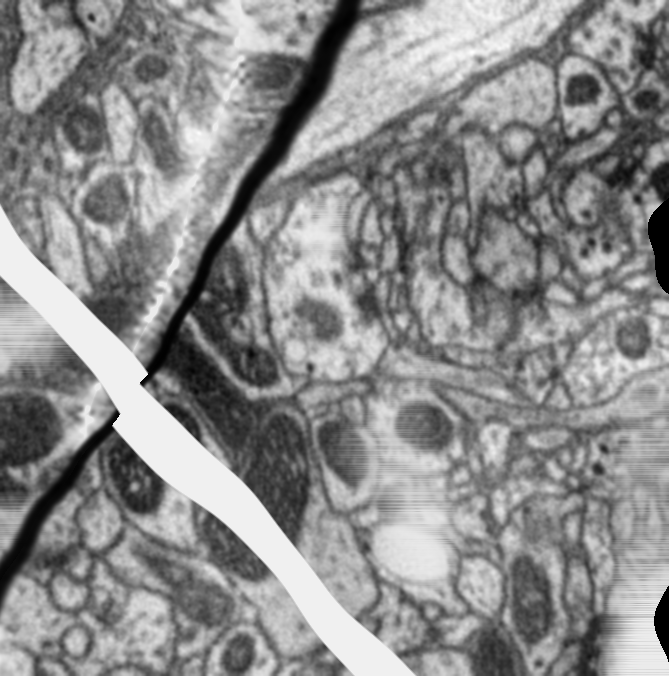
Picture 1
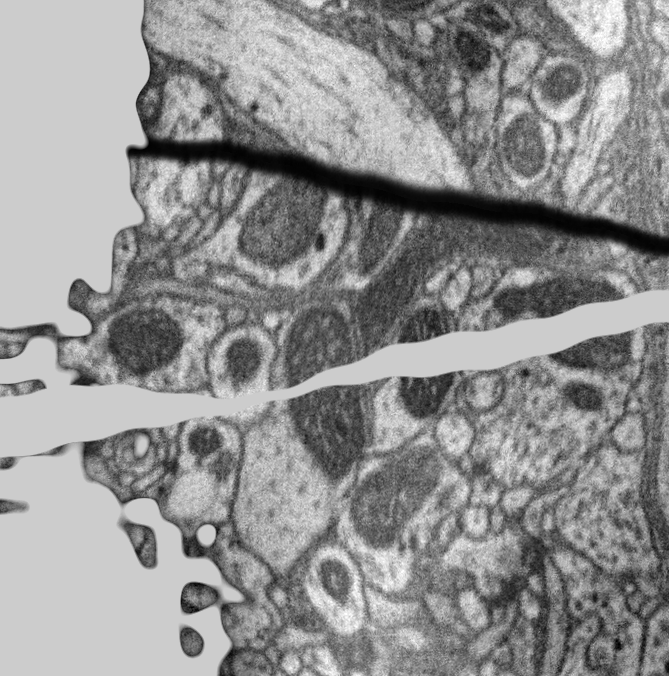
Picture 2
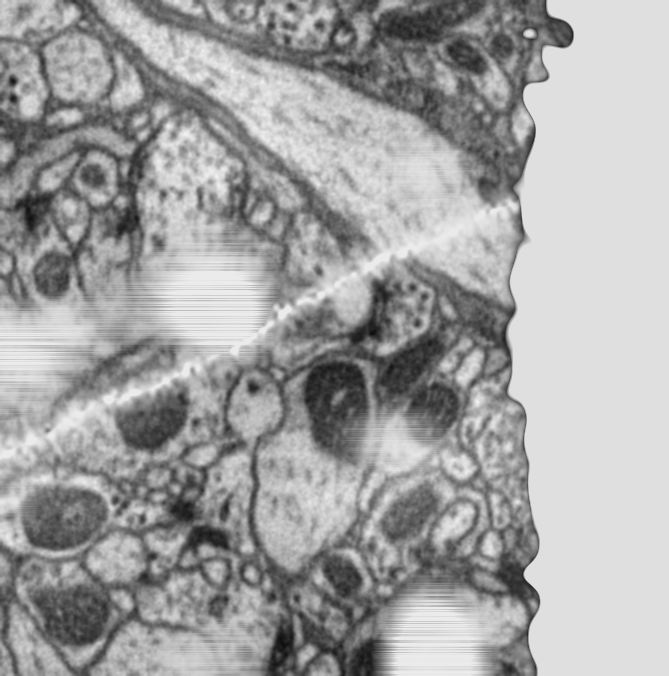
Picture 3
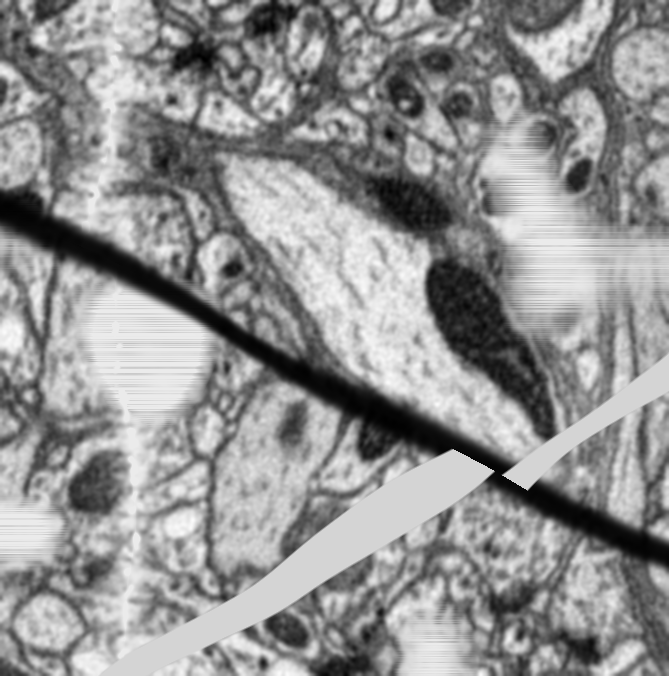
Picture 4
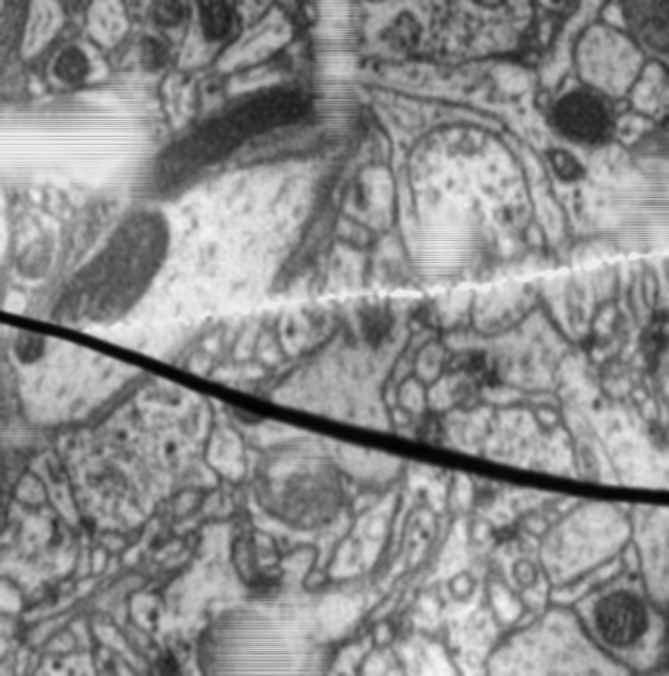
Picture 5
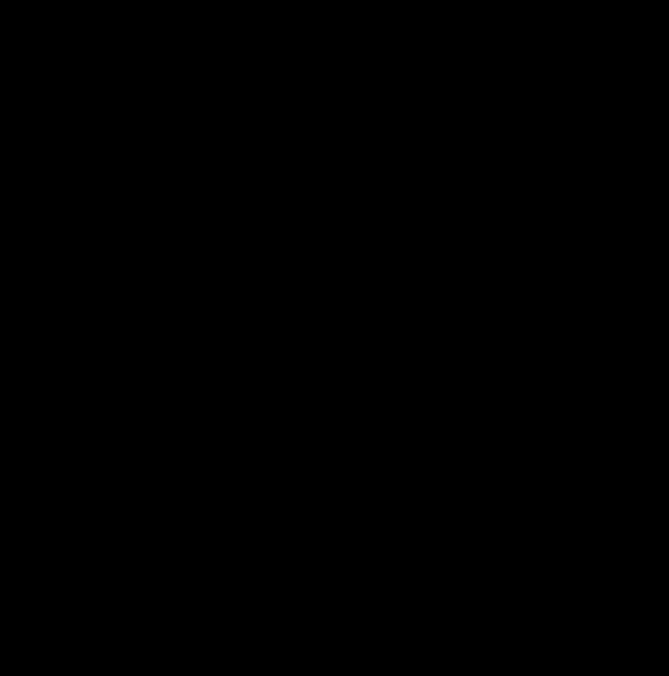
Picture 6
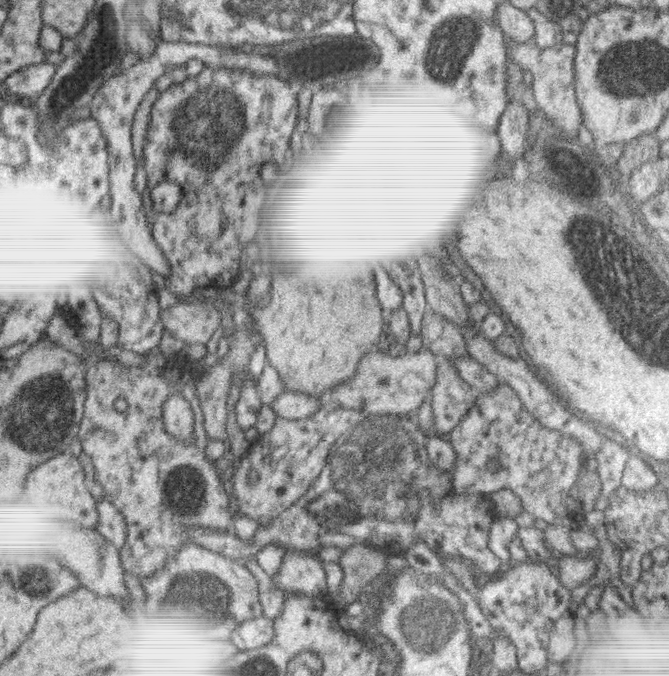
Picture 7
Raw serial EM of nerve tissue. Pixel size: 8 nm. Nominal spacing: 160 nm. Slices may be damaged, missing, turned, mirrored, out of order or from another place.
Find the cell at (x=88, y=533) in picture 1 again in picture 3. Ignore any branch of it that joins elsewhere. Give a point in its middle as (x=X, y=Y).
(x=460, y=465)

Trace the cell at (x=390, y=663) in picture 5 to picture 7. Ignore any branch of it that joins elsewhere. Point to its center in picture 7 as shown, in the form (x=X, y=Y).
(x=253, y=634)

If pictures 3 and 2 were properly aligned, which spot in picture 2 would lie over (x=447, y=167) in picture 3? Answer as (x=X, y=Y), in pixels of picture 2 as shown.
(x=439, y=144)

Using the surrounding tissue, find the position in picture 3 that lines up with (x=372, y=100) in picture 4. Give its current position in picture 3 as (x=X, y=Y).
(x=418, y=41)

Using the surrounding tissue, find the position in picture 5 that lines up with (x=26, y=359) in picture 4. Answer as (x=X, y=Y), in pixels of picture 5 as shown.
(x=586, y=331)

